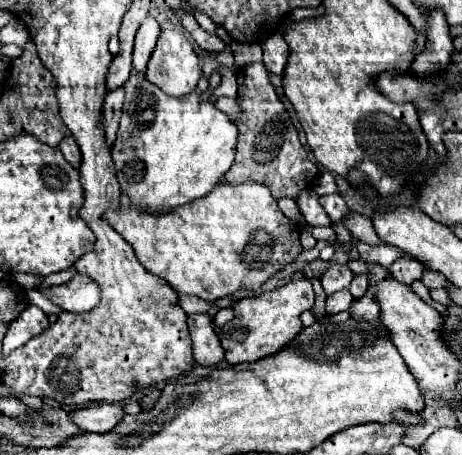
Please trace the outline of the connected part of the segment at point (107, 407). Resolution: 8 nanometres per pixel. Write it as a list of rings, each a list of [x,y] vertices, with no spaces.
[[[90,404],[86,408],[80,408],[72,414],[72,420],[84,428],[84,432],[110,432],[116,424],[120,424],[124,418],[124,410],[120,404]]]

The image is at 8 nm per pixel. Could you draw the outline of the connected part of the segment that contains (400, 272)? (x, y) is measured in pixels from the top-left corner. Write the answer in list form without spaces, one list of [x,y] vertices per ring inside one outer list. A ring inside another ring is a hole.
[[[400,258],[388,268],[388,272],[392,272],[392,276],[396,276],[396,280],[404,280],[406,284],[412,284],[414,280],[418,280],[422,276],[424,266],[418,260]]]

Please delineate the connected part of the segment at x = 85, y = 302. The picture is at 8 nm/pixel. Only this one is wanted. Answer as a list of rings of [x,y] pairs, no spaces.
[[[76,274],[70,282],[42,290],[54,304],[66,312],[90,312],[100,304],[100,286],[86,274]]]

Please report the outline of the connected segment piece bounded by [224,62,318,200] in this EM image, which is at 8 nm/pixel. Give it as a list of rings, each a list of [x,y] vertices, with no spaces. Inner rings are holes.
[[[262,62],[248,64],[238,70],[238,102],[242,106],[242,114],[236,120],[240,132],[236,160],[224,178],[230,184],[242,184],[250,180],[264,184],[270,188],[276,200],[296,198],[298,192],[312,188],[318,178],[318,166],[308,160],[308,154],[298,140],[298,132],[282,100],[278,98],[268,78],[268,70]]]

